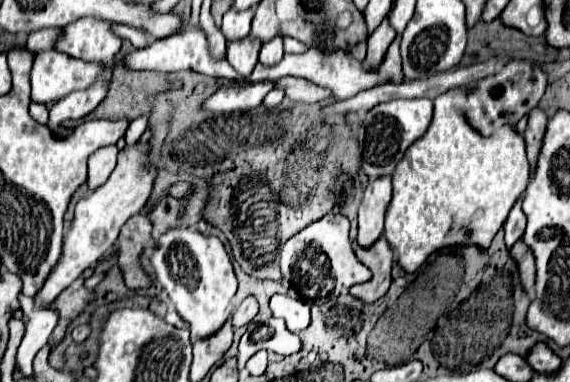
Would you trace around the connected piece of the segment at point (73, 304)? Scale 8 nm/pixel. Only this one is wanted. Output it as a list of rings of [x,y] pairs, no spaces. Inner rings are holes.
[[[77,278],[67,290],[63,290],[57,296],[57,300],[53,300],[53,304],[49,308],[59,310],[59,324],[53,330],[49,344],[57,344],[63,338],[67,324],[85,308],[85,304],[87,304],[89,298],[91,296],[89,296],[89,290],[83,286],[83,278]]]

